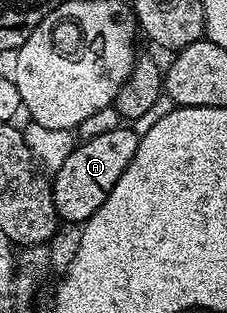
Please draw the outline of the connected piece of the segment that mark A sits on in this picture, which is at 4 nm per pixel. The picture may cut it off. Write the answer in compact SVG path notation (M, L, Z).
M121 124L113 128L113 132L105 132L105 136L93 136L80 141L73 152L69 152L69 160L54 171L51 182L51 195L55 201L55 212L64 223L87 222L105 204L107 194L113 192L113 184L121 180L121 172L129 164L129 160L137 157L140 137L134 129Z

